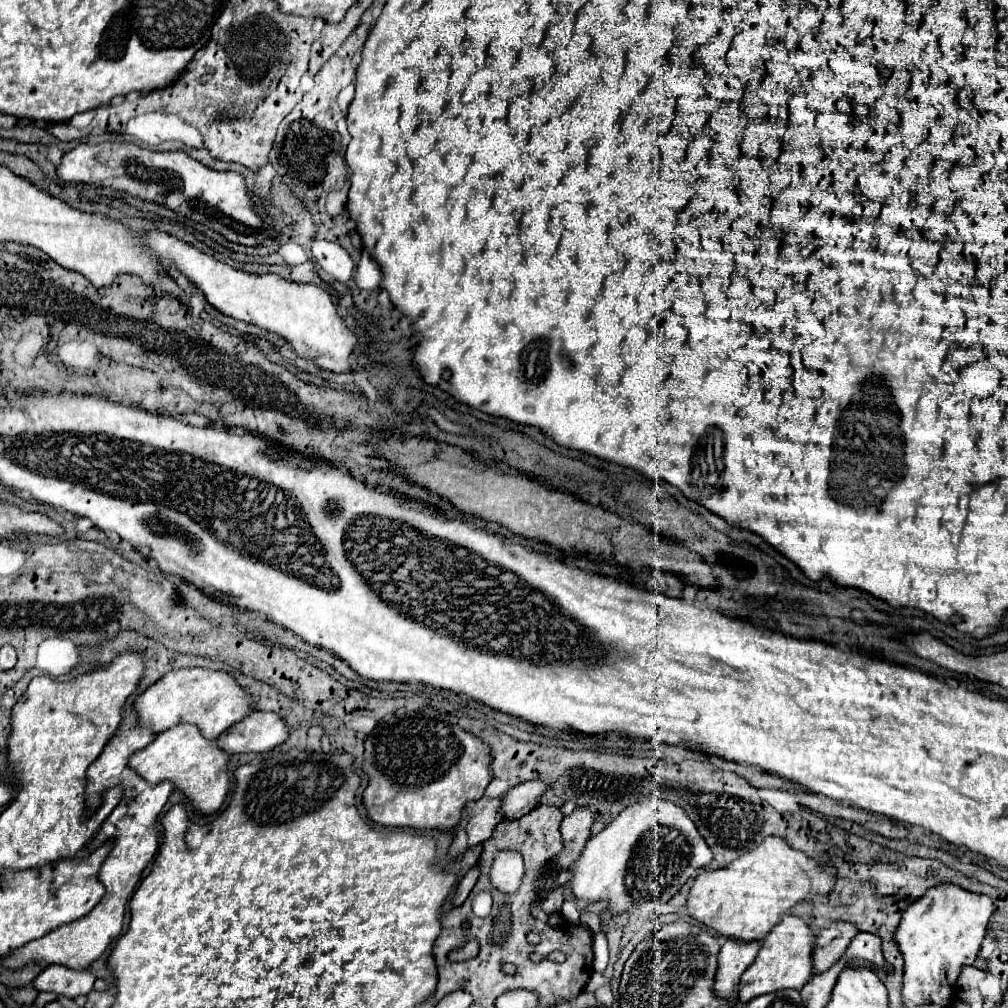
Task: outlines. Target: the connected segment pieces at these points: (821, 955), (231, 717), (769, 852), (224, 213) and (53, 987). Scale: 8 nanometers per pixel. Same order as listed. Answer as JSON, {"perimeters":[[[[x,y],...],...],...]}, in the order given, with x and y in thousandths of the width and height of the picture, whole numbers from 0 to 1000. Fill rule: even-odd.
{"perimeters":[[[[830,915],[824,921],[814,923],[807,937],[807,966],[816,966],[818,962],[822,962],[830,954],[830,950],[836,948],[850,925],[852,923],[846,917],[838,915]]],[[[182,663],[168,667],[164,673],[148,681],[134,694],[138,720],[160,728],[176,718],[193,718],[205,734],[217,732],[225,722],[243,712],[249,704],[249,690],[225,667],[205,663]]],[[[763,829],[747,845],[741,845],[723,859],[715,863],[695,863],[682,889],[682,907],[688,913],[695,915],[697,919],[709,923],[711,929],[737,933],[737,935],[749,935],[749,933],[755,935],[759,927],[763,927],[765,919],[771,917],[773,911],[779,909],[791,895],[799,893],[803,885],[820,887],[826,881],[826,877],[828,877],[826,861],[814,861],[809,853],[801,851],[797,845],[787,843],[783,837],[779,837],[777,831]]],[[[104,141],[104,143],[76,143],[64,151],[57,175],[64,181],[82,181],[106,185],[126,190],[128,194],[166,204],[172,210],[184,212],[184,216],[203,222],[217,230],[227,240],[241,244],[267,242],[273,236],[273,226],[263,222],[251,208],[251,192],[245,188],[243,179],[235,171],[213,171],[199,161],[191,159],[186,151],[150,151],[128,141]]],[[[59,956],[47,958],[35,972],[33,978],[37,984],[55,984],[66,990],[76,990],[92,982],[94,968],[90,962],[70,962]]]]}

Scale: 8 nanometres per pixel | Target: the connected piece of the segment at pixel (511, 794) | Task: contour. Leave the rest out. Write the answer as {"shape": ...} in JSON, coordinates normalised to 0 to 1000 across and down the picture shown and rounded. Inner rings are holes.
{"shape":[[[519,776],[511,782],[507,782],[503,786],[503,790],[499,790],[497,794],[497,802],[495,806],[499,808],[501,813],[513,813],[521,808],[525,808],[533,798],[535,792],[541,786],[541,778],[539,776]]]}

